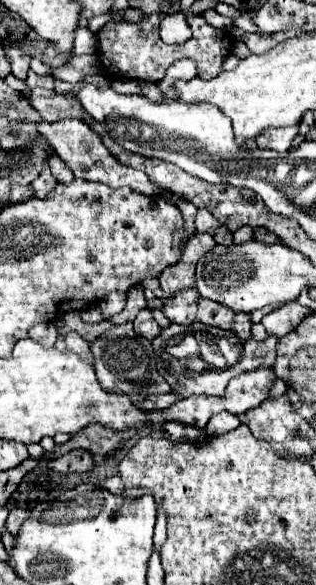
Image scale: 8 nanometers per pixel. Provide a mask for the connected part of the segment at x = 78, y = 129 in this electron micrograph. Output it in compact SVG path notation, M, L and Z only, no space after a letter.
M66 118L66 120L60 120L60 122L40 120L36 126L38 126L38 132L42 136L46 136L50 146L54 146L56 154L70 166L74 178L82 178L82 180L90 180L90 182L104 182L104 184L108 184L112 188L128 186L134 192L142 192L142 194L150 194L150 196L156 196L158 190L162 190L160 186L152 184L144 172L134 170L134 168L130 168L126 164L120 164L108 152L108 148L102 144L100 136L94 134L90 130L90 126L84 124L82 120L78 120L78 118Z

